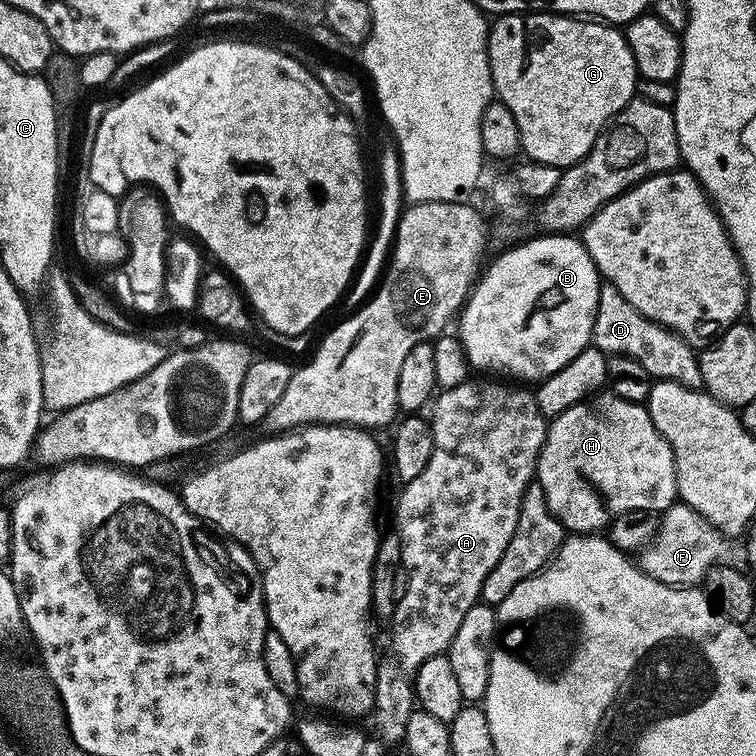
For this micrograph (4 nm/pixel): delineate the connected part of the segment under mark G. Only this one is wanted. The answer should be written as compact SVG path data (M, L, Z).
M501 16L488 34L488 61L495 95L514 114L523 155L534 164L573 168L587 158L605 128L638 96L638 73L627 35L619 27L588 18Z

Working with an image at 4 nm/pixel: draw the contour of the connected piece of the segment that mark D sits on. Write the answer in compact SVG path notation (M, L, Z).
M605 283L601 287L592 344L607 357L625 356L634 358L634 362L642 362L642 366L650 370L653 381L669 380L699 390L704 387L697 349L689 346L676 332L638 314L638 310L634 310L634 306L630 306L630 302L618 294L613 284Z

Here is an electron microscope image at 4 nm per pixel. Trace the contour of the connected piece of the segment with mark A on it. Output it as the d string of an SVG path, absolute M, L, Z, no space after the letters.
M472 378L457 388L441 391L435 401L435 406L436 413L430 416L430 423L434 430L434 442L436 443L434 458L430 458L430 466L426 466L426 474L414 478L414 482L403 485L402 491L404 493L401 494L400 501L396 504L397 529L395 528L395 531L402 542L402 558L404 559L402 568L408 573L410 586L406 586L406 598L398 601L396 615L391 617L390 624L392 624L393 632L392 648L396 651L395 663L400 664L402 670L407 674L415 674L422 666L426 666L426 662L430 662L430 658L438 658L449 652L454 638L458 638L458 630L462 626L463 620L466 619L466 614L470 614L470 610L476 604L481 603L480 595L486 578L490 578L494 566L498 566L498 562L502 562L502 554L506 554L506 546L510 546L510 538L514 538L514 534L518 530L518 518L522 510L524 495L537 479L540 451L544 448L550 427L549 421L542 414L539 402L531 391L528 393L524 388L511 388L508 384L495 384L492 380Z

